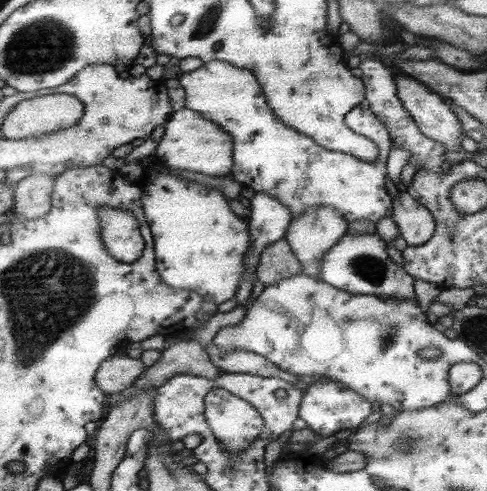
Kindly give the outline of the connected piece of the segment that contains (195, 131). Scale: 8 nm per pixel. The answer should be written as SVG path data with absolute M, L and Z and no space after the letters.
M185 107L173 113L164 127L165 132L156 148L155 157L165 166L217 177L231 175L234 168L234 137L218 123Z

